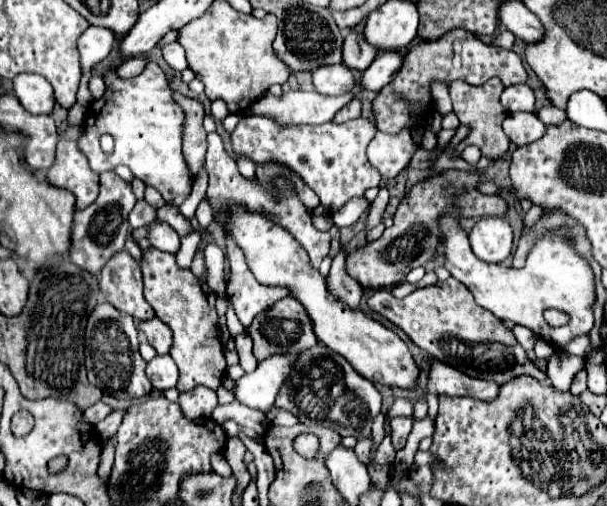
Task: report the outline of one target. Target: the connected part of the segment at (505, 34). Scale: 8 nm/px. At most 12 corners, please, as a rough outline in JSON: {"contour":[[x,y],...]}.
{"contour":[[509,30],[501,32],[491,40],[491,46],[509,48],[513,46],[513,36]]}

